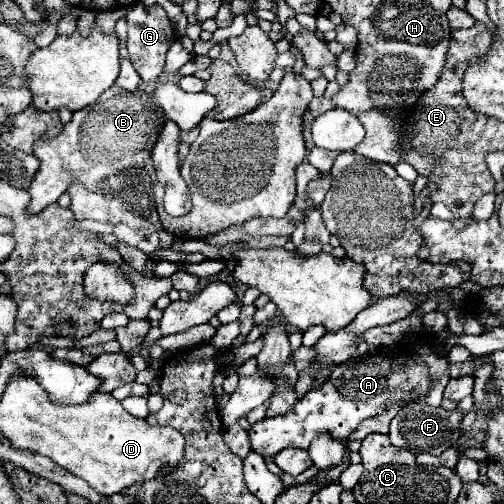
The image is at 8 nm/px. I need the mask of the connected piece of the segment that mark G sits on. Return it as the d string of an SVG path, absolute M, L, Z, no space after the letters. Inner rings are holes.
M136 3L128 11L126 19L128 19L128 41L126 41L126 49L128 49L128 55L130 55L130 61L132 61L134 69L138 71L138 75L142 77L142 81L158 81L158 77L164 71L166 53L168 53L170 45L176 41L174 25L170 23L166 11L160 5L146 7L142 3Z

